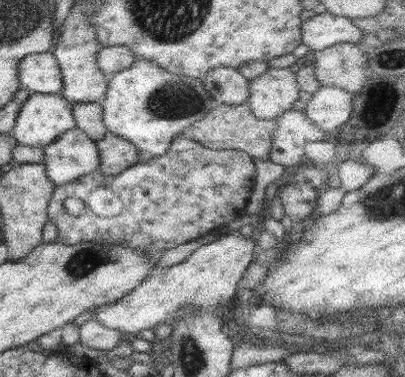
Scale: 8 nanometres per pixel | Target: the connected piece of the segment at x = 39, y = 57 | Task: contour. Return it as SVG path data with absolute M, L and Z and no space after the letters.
M52 51L26 55L20 60L17 77L21 88L31 93L61 94L61 71Z

